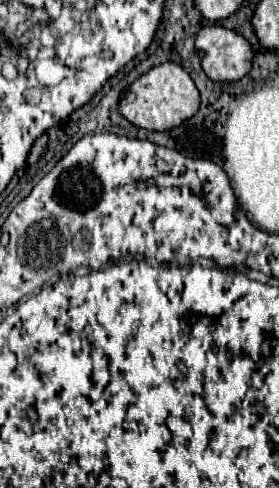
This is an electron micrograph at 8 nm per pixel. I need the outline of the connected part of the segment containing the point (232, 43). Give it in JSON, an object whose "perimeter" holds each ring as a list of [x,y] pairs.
{"perimeter":[[[203,27],[195,37],[195,49],[203,53],[201,67],[211,81],[233,83],[251,69],[249,43],[225,27]]]}

